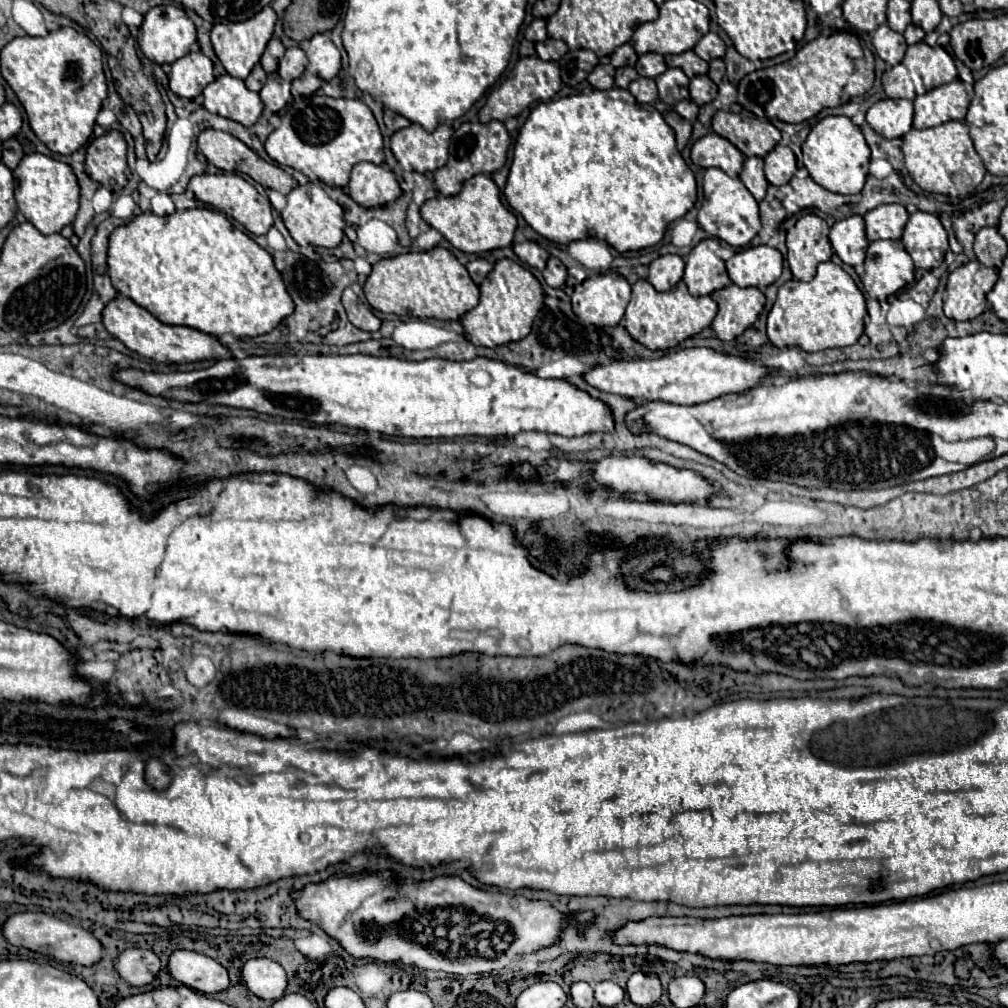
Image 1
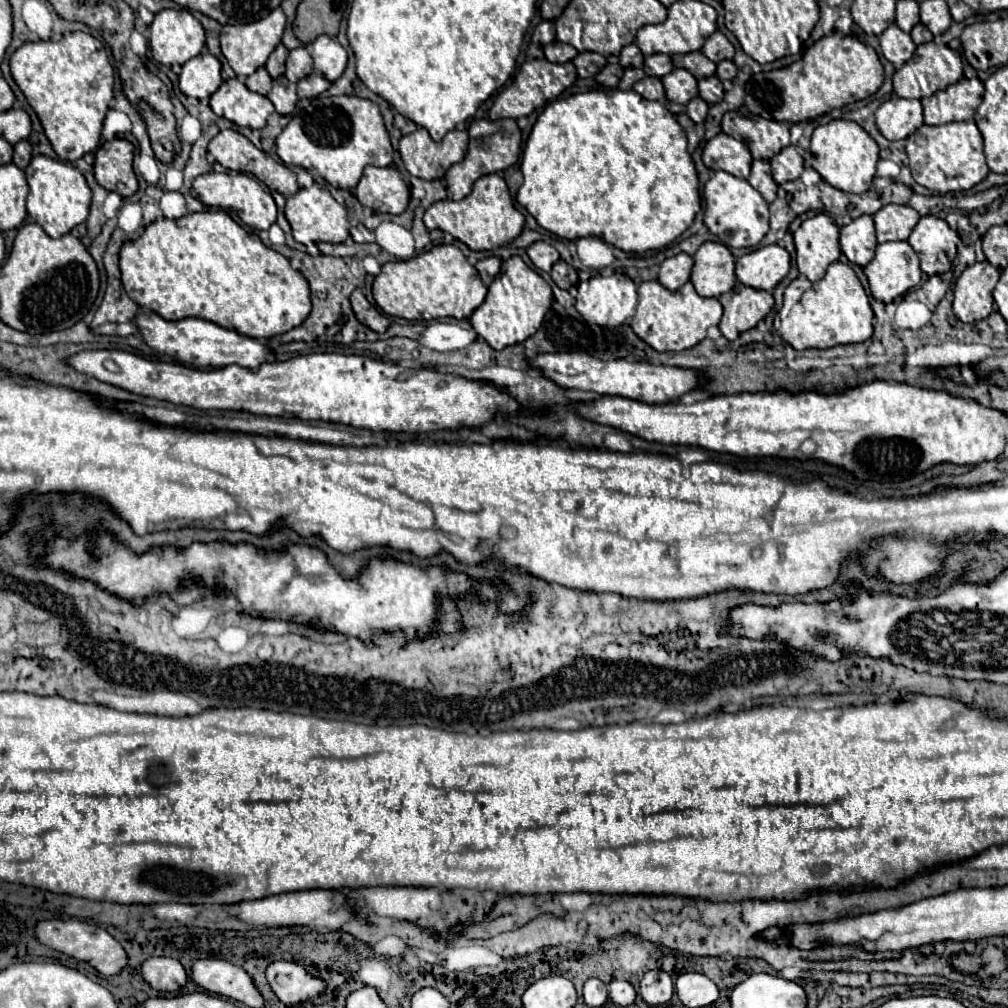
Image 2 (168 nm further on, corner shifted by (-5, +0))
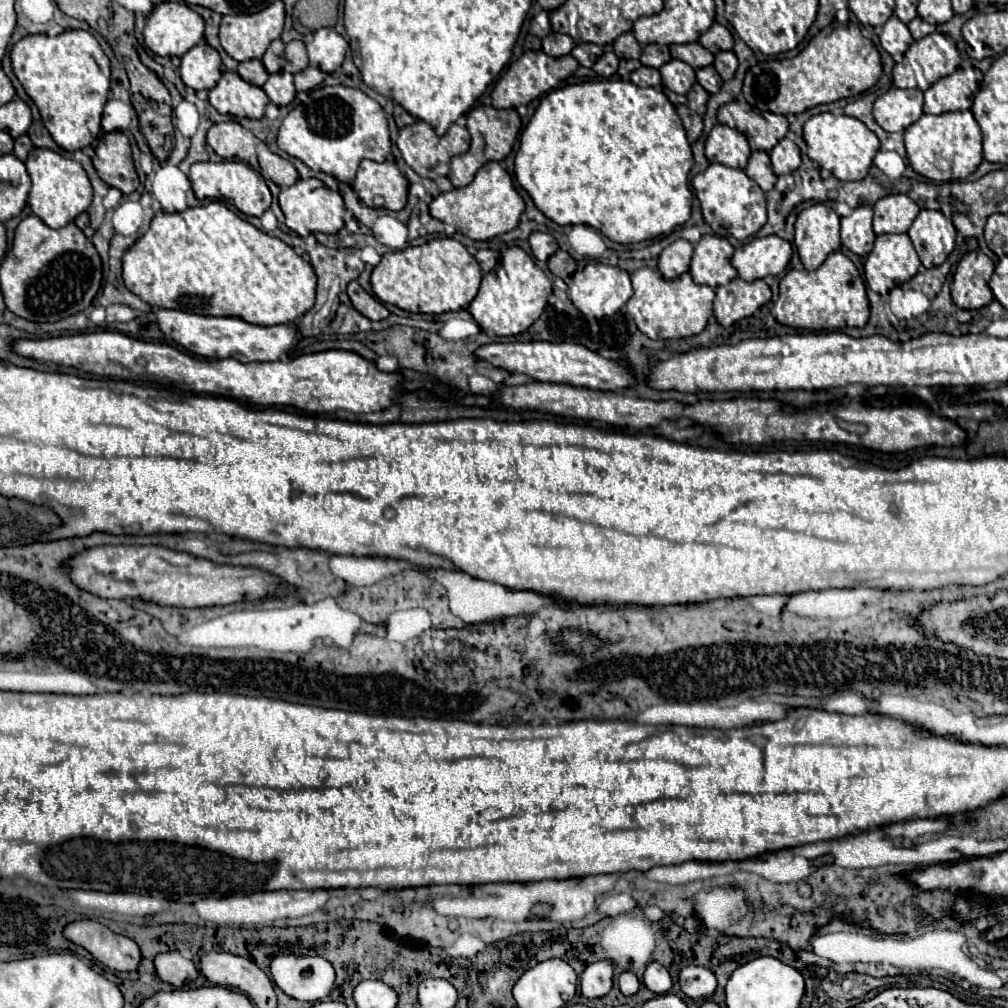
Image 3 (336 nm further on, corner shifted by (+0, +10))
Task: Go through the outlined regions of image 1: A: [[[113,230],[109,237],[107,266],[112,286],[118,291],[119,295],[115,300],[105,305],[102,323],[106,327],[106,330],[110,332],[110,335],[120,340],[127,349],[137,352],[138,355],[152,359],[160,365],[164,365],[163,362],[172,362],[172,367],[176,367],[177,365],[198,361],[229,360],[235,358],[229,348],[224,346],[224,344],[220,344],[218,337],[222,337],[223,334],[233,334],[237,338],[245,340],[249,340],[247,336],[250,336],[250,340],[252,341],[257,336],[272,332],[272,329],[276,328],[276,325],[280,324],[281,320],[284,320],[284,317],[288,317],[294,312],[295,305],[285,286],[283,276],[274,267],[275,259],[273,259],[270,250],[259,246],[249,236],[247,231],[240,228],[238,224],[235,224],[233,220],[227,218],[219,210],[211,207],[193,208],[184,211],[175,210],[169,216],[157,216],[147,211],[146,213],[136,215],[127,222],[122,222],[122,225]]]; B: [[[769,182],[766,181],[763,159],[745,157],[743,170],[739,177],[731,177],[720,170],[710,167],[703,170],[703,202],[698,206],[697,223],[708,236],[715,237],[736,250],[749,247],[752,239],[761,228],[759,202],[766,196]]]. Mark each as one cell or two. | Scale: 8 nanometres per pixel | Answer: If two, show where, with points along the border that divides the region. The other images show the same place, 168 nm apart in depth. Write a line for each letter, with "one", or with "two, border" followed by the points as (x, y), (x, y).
A: two, border (119, 295), (126, 295), (164, 323), (189, 325), (217, 337)
B: two, border (739, 176), (743, 185), (758, 203)

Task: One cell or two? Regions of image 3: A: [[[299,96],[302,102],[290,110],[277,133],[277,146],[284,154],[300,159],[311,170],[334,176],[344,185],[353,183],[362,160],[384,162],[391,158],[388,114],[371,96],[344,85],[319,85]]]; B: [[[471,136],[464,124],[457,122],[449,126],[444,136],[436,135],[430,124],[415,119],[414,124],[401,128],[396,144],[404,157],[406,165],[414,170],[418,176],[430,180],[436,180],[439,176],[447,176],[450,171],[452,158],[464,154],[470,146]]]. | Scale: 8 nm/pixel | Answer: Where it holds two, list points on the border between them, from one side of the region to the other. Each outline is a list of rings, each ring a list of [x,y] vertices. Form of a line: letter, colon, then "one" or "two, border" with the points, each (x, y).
A: one
B: one

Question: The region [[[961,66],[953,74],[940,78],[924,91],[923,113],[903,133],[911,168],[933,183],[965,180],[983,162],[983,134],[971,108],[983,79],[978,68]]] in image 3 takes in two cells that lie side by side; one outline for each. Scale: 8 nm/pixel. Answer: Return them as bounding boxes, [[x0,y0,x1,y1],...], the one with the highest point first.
[[923,66,983,114],[903,110,983,183]]

